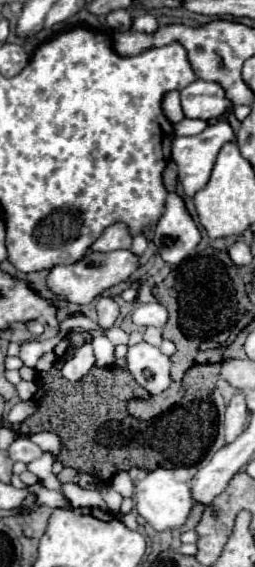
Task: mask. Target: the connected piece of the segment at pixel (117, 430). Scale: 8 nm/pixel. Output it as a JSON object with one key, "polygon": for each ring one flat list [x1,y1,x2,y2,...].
{"polygon":[[59,363,47,371,37,373,37,393,31,401,37,405,35,413,21,423,19,433,41,433,55,431,61,437,63,449,59,461,65,467,73,467,79,473,99,473,105,483,119,471,131,467,143,469,175,469,183,465,197,465,203,455,211,449,217,427,217,411,211,405,211,391,219,377,221,365,193,365,183,377,185,395,179,405,171,407,171,413,163,413,153,421,145,423,129,417,125,401,115,399,115,383,131,383,127,369,93,367,81,381,67,381,59,373]]}

